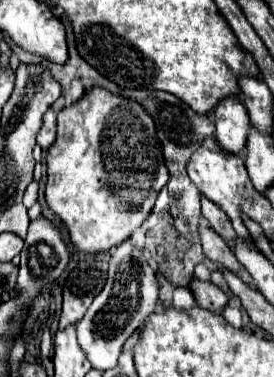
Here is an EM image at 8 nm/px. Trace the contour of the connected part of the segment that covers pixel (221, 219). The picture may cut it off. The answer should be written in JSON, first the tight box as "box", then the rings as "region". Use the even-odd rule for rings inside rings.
{"box":[202,198,236,240],"region":[[[202,198],[202,214],[204,214],[204,218],[210,222],[210,226],[212,226],[220,236],[224,236],[224,240],[228,240],[230,236],[234,238],[236,232],[234,232],[232,224],[230,224],[226,212],[222,212],[212,200]]]}

